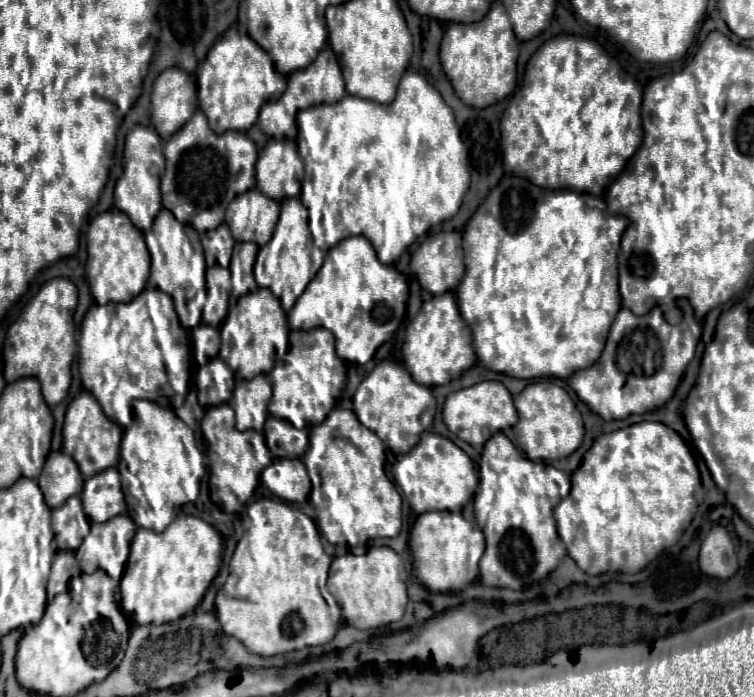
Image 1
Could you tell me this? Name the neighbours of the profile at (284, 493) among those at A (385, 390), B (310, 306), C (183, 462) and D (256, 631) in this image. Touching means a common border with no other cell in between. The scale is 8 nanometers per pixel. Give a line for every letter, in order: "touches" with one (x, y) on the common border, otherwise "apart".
A: apart
B: apart
C: apart
D: touches (285, 501)

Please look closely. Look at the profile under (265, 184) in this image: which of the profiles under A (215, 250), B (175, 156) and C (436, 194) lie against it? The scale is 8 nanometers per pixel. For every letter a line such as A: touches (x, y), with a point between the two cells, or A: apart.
A: apart
B: touches (254, 167)
C: touches (304, 167)

